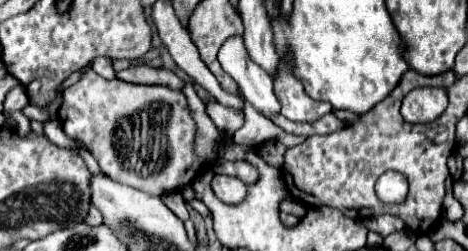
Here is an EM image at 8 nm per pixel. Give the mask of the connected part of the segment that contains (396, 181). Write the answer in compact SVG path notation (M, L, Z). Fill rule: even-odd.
M386 171L376 183L376 193L386 203L398 203L400 199L406 199L408 181L406 181L406 177L402 173Z

